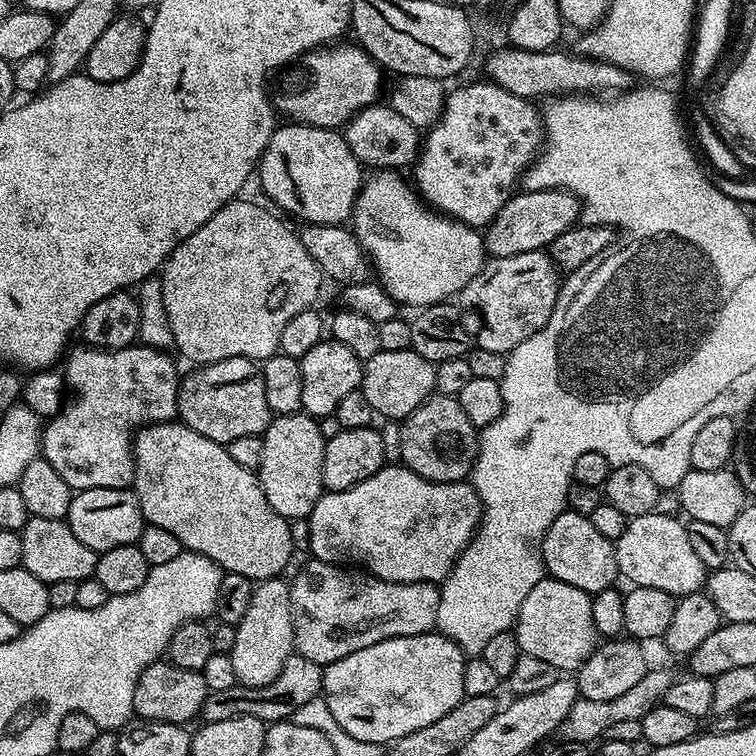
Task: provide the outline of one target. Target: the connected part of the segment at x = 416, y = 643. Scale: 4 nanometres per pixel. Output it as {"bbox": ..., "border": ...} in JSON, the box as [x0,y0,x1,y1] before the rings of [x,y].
{"bbox":[322,630,466,745],"border":[[[433,630],[426,634],[418,634],[417,636],[403,636],[402,638],[390,638],[378,642],[374,646],[366,646],[362,650],[354,650],[354,654],[346,654],[346,658],[342,658],[338,662],[327,665],[324,668],[324,686],[322,695],[326,706],[330,706],[330,714],[334,714],[334,719],[338,721],[338,726],[342,726],[342,730],[346,730],[346,734],[354,734],[354,738],[358,738],[362,742],[374,742],[375,744],[389,745],[393,740],[402,738],[406,734],[414,734],[414,730],[422,730],[422,726],[430,726],[430,722],[438,722],[438,718],[442,718],[442,714],[450,714],[450,710],[454,710],[454,706],[458,706],[464,699],[464,687],[462,686],[462,674],[464,673],[464,662],[466,654],[458,645],[450,638],[441,636],[439,632]]]}

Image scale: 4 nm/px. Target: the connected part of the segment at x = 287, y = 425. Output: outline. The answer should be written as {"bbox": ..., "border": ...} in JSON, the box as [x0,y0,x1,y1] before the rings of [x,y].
{"bbox":[258,411,326,522],"border":[[[303,411],[276,416],[270,420],[263,437],[258,479],[266,494],[266,502],[270,502],[276,513],[289,522],[305,519],[326,491],[322,478],[326,441],[322,438],[319,423]]]}

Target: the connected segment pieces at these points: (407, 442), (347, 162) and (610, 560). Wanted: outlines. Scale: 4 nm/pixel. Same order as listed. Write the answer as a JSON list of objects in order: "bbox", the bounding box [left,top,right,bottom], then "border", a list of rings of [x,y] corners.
[{"bbox":[401,396,478,482],"border":[[[429,396],[428,401],[407,416],[401,425],[401,461],[403,467],[430,482],[464,482],[476,461],[478,430],[466,418],[455,396]]]},{"bbox":[258,122,362,225],"border":[[[284,122],[277,127],[258,165],[260,184],[264,187],[265,194],[277,204],[275,207],[281,213],[289,212],[290,215],[297,216],[304,224],[343,225],[351,217],[352,207],[356,205],[356,195],[362,187],[360,172],[362,173],[362,165],[358,158],[354,158],[350,146],[346,146],[343,135],[337,129],[295,122]]]},{"bbox":[542,510,618,594],"border":[[[571,510],[560,512],[558,518],[554,518],[554,522],[544,531],[542,558],[551,579],[570,582],[570,586],[578,586],[578,590],[589,594],[613,587],[618,580],[615,543],[596,529],[591,516]]]}]

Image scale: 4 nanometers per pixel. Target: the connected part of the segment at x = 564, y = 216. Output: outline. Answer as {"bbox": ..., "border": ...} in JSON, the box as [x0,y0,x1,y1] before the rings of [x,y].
{"bbox":[483,188,580,257],"border":[[[558,188],[550,190],[517,191],[498,210],[498,214],[483,229],[484,250],[489,257],[513,256],[547,249],[567,228],[573,227],[580,216],[580,204],[569,192]]]}

